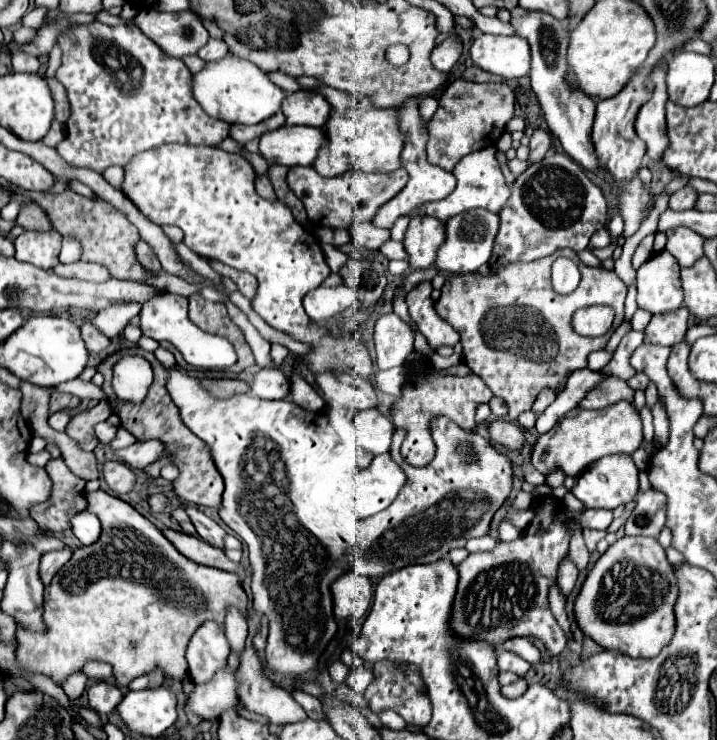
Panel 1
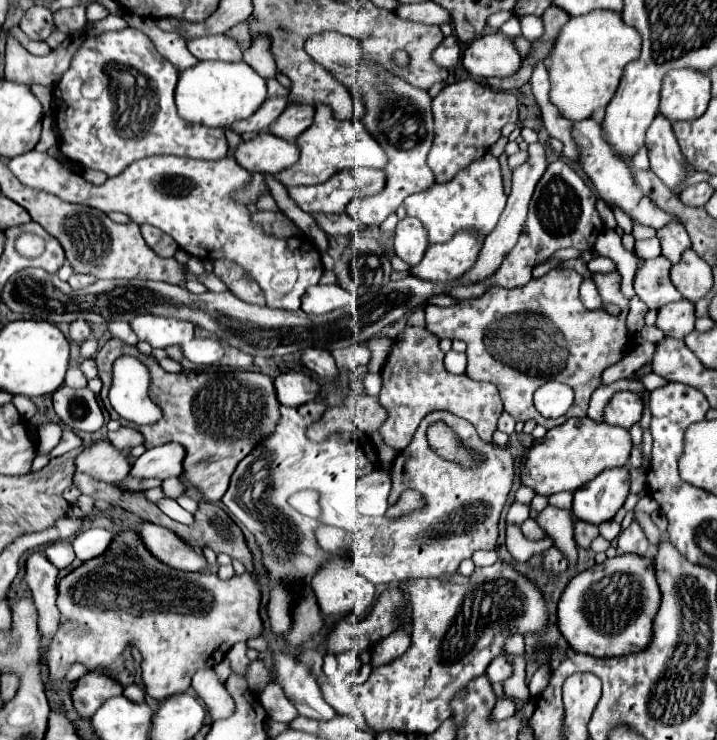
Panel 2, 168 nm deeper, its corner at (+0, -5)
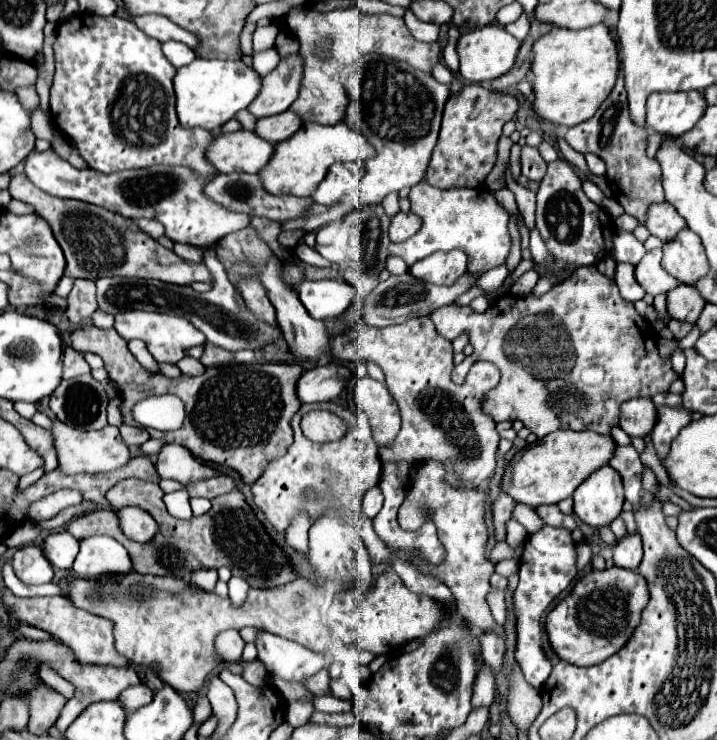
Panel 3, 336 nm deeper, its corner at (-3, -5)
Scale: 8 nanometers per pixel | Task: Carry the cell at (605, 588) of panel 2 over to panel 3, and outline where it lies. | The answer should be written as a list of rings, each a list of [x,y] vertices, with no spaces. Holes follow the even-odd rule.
[[[620,567],[590,571],[546,617],[546,635],[552,651],[562,661],[578,667],[606,661],[630,639],[648,599],[648,585],[636,571],[624,571]]]

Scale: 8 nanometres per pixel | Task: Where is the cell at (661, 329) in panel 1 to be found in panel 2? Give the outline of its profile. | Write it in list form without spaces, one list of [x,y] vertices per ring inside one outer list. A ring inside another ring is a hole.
[[[689,301],[669,303],[669,307],[661,307],[655,327],[659,327],[665,337],[685,339],[695,325],[695,305]]]

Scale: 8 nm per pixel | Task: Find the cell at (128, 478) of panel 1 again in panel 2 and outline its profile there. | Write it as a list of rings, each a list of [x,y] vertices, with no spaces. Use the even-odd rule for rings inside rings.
[[[99,441],[91,447],[85,447],[85,451],[75,459],[75,465],[77,471],[111,485],[123,481],[131,467],[129,459],[121,451],[117,451],[109,441]]]

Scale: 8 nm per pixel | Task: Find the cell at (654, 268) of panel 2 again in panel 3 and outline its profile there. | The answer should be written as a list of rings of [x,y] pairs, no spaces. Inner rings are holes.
[[[652,249],[640,259],[640,263],[636,265],[636,271],[634,271],[636,281],[650,295],[668,293],[672,287],[678,287],[678,281],[670,273],[664,271],[660,261],[662,261],[660,249]]]

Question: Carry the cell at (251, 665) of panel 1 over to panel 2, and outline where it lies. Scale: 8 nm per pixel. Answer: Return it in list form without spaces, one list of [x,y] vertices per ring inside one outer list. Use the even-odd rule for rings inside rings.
[[[235,643],[231,649],[229,649],[229,653],[227,653],[227,657],[231,659],[231,665],[233,665],[233,671],[237,673],[237,675],[241,675],[241,677],[245,677],[247,675],[247,667],[249,667],[249,657],[247,657],[247,643]]]

